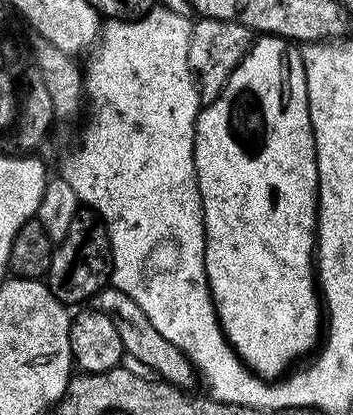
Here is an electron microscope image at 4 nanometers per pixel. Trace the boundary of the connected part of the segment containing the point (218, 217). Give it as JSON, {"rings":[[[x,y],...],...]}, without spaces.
{"rings":[[[269,35],[259,36],[251,44],[250,50],[244,55],[236,71],[232,71],[228,83],[220,91],[218,98],[209,102],[198,114],[198,126],[194,132],[194,166],[202,200],[202,222],[206,228],[206,250],[204,251],[206,282],[210,285],[210,297],[214,300],[214,309],[218,313],[222,334],[234,346],[238,357],[252,372],[257,373],[263,379],[279,378],[295,364],[293,361],[297,357],[304,356],[306,352],[309,354],[319,344],[324,333],[324,306],[316,284],[316,234],[318,231],[316,147],[308,107],[308,87],[304,75],[304,63],[297,44],[287,41],[284,37]]]}

